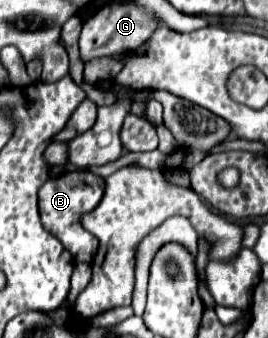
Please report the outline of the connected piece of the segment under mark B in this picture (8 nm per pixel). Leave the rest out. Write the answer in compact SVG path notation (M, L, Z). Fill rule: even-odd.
M89 170L63 172L61 176L57 176L57 180L47 180L39 190L41 222L47 232L51 232L55 238L61 240L61 244L71 252L75 262L91 262L97 252L99 242L79 224L79 216L83 212L93 210L103 198L103 192L105 192L105 180Z

